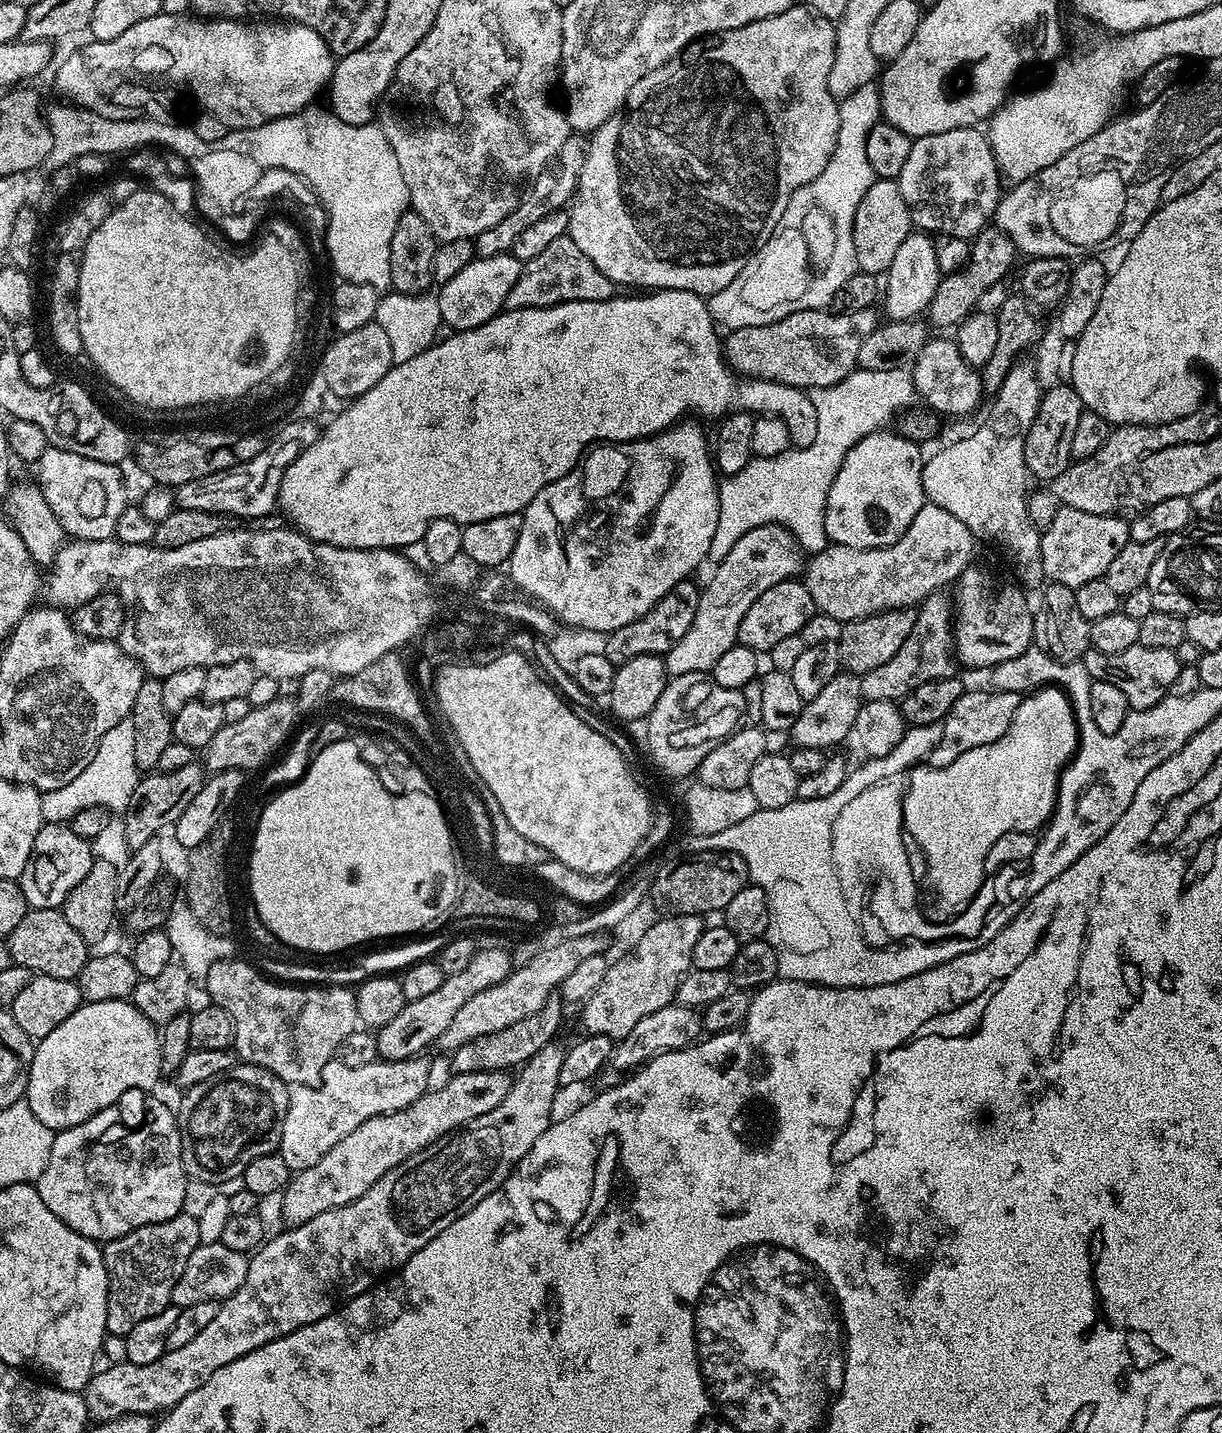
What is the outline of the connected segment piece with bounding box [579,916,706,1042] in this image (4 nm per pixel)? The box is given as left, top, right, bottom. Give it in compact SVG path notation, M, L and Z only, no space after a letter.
M664 916L656 918L652 925L640 936L640 941L629 950L625 956L613 959L606 970L606 978L602 978L602 986L590 994L590 998L585 1000L580 1012L580 1024L583 1031L589 1036L602 1034L609 1036L613 1042L622 1039L630 1030L634 1030L634 1025L642 1022L646 1014L654 1014L654 1010L662 1010L662 1006L673 1003L676 998L676 991L682 982L682 978L692 967L692 955L694 945L704 932L705 921L698 916Z

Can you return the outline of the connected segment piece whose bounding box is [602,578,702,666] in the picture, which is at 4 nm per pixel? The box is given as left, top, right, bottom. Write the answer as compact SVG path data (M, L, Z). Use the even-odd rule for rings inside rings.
M689 578L678 582L655 606L646 610L642 618L634 618L634 622L626 622L626 626L618 626L618 630L607 633L608 640L602 645L602 651L610 662L617 666L630 662L630 658L639 656L663 657L690 630L690 622L694 622L694 613L698 610L701 585Z

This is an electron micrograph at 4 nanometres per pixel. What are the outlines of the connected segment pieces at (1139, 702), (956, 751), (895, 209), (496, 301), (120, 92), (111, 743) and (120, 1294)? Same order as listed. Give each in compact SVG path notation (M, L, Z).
M1135 643L1118 654L1102 654L1090 650L1082 657L1082 661L1093 680L1110 682L1116 689L1126 694L1129 709L1139 710L1154 706L1169 695L1174 678L1178 677L1182 665L1182 660L1179 660L1178 656L1170 649L1155 649Z
M966 690L954 706L950 706L950 714L943 720L942 740L934 746L930 755L933 765L945 765L954 762L967 751L974 750L978 746L986 746L988 743L997 742L1010 728L1015 711L1020 706L1022 699L1019 692L1000 692L987 690L988 692L972 692Z
M877 179L866 190L866 198L858 206L854 214L854 250L856 251L856 267L861 272L873 274L887 273L890 262L894 262L894 254L902 247L902 242L914 231L910 218L910 210L906 206L906 198L902 198L902 190L896 180Z
M502 252L494 257L482 257L477 255L475 260L470 262L450 282L439 285L435 293L438 310L441 311L441 318L449 329L465 332L471 328L482 326L490 322L499 312L505 311L504 303L510 298L510 289L514 282L518 282L522 261L514 258L509 252Z
M161 14L154 18L146 18L146 22L138 22L138 26L130 26L130 30L126 30L126 34L121 34L119 38L114 38L110 42L92 40L88 42L85 48L70 53L61 62L60 69L56 72L56 88L64 95L61 97L67 98L73 105L83 107L88 104L88 108L96 108L96 112L104 112L104 116L160 115L161 118L168 116L168 111L174 107L176 93L184 92L191 99L193 105L211 109L216 112L216 117L221 117L228 124L237 123L239 125L246 125L252 121L267 119L268 116L279 116L281 113L291 112L293 109L300 108L308 100L310 91L316 88L324 89L325 76L328 76L334 67L334 57L324 39L313 28L305 24L291 22L248 23L252 22L225 20L223 18L193 18L188 14L183 16Z
M122 718L114 725L96 747L86 770L66 786L50 790L40 797L40 809L44 824L62 824L77 817L84 807L102 807L105 810L122 810L131 805L136 783L140 781L135 760L137 725L131 719Z
M181 1214L166 1222L154 1222L138 1230L130 1230L122 1238L103 1245L104 1265L108 1275L106 1298L106 1332L110 1336L130 1334L138 1322L162 1314L172 1304L174 1282L186 1270L186 1258L200 1244L196 1216Z

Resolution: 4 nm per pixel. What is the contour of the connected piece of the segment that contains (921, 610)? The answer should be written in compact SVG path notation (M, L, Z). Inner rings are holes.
M944 590L936 591L921 601L916 608L914 626L906 642L902 642L902 650L898 650L890 662L860 677L865 701L899 702L906 694L922 686L922 682L934 682L938 678L953 675L954 668L948 665L948 656L950 660L950 641L954 636L954 604L949 593L948 596L946 593Z

